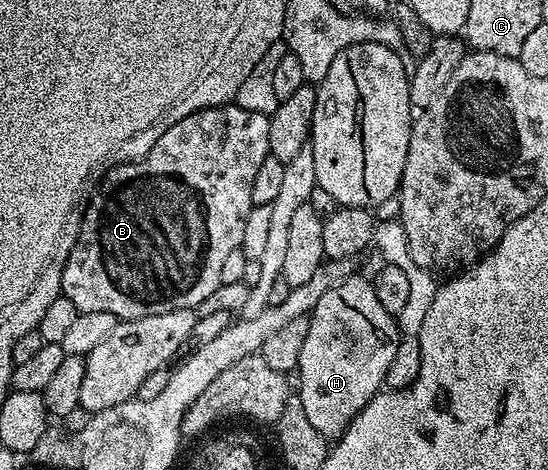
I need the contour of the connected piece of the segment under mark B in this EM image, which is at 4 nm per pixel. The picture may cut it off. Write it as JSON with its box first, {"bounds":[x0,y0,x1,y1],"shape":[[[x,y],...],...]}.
{"bounds":[59,102,270,321],"shape":[[[234,102],[220,104],[214,108],[198,108],[197,111],[179,118],[179,122],[169,127],[162,127],[155,146],[151,146],[151,150],[147,150],[144,156],[114,164],[108,169],[110,172],[106,174],[105,181],[98,186],[93,201],[84,209],[77,241],[65,260],[65,269],[59,278],[60,295],[71,298],[71,302],[75,302],[78,313],[115,314],[118,321],[134,320],[151,314],[167,314],[167,310],[196,309],[199,302],[215,294],[215,290],[222,284],[219,273],[227,254],[231,254],[231,250],[239,248],[243,242],[245,219],[254,205],[251,198],[251,182],[255,182],[255,173],[268,156],[270,156],[269,116],[255,113],[254,110],[241,109]]]}

